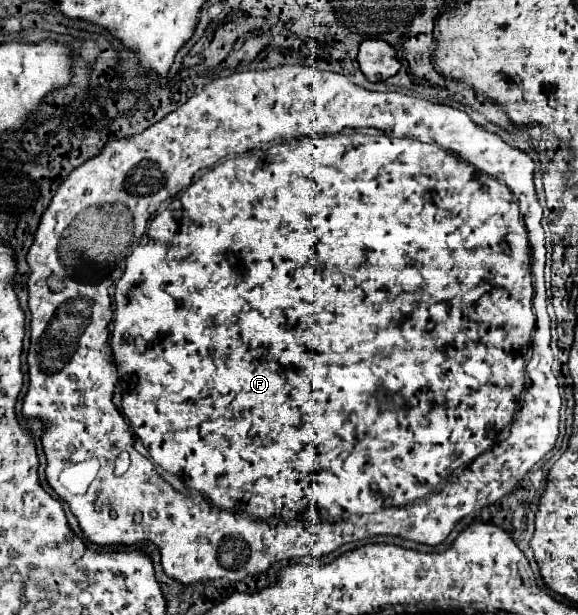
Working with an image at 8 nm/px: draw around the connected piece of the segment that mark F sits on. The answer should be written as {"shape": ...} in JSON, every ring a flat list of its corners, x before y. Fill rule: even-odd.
{"shape":[[294,64,294,66,278,66,278,68,270,68,270,70,250,70,250,72,236,72,236,74,230,74,230,76,226,76,226,78,218,78,218,80,216,80,216,82,210,82,210,84,206,84,206,86,204,86,204,90,202,90,202,92,198,92,198,94,196,94,196,96,192,96,192,98,190,98,190,100,188,100,188,102,186,102,186,104,182,104,182,106,180,106,180,108,178,108,178,110,174,110,174,112,172,112,172,114,168,114,168,116,166,116,166,118,162,118,162,120,160,120,160,122,156,122,156,124,152,124,152,126,150,126,150,128,146,128,146,130,144,130,144,132,142,132,142,134,134,134,134,136,130,136,130,138,124,138,124,140,114,140,114,142,108,142,108,144,106,144,106,148,104,148,104,150,102,150,102,152,100,152,100,154,98,154,98,156,94,156,94,158,92,158,92,160,88,160,88,162,84,162,84,164,82,164,82,166,78,166,78,168,76,168,76,170,74,170,74,172,72,172,72,174,70,174,70,176,68,176,68,178,66,178,66,180,64,180,64,182,62,182,62,184,60,184,60,188,58,188,58,190,56,190,56,194,54,194,54,198,52,198,52,202,50,202,50,206,48,206,48,210,46,210,46,212,44,212,44,216,42,216,42,220,40,220,40,226,38,226,38,232,36,232,36,236,34,236,34,244,32,244,32,246,30,246,30,252,28,252,28,256,26,256,26,258,28,258,28,266,30,266,30,278,28,278,28,292,30,292,30,302,28,302,28,306,30,306,30,314,32,314,32,322,30,322,30,328,32,328,32,336,30,336,30,354,28,354,28,372,30,372,30,388,28,388,28,394,26,394,26,398,24,398,24,408,22,408,22,414,24,414,24,416,26,416,26,418,42,418,42,420,46,420,46,424,48,424,48,428,46,428,46,432,44,432,44,438,42,438,42,446,44,446,44,454,46,454,46,460,48,460,48,466,46,466,46,478,48,478,48,482,50,482,50,486,52,486,52,488,54,488,54,492,56,492,56,494,58,494,58,496,60,496,60,498,62,498,62,500,64,500,64,502,68,502,68,506,70,506,70,510,72,510,72,514,74,514,74,516,76,516,76,518,78,518,78,522,80,522,80,528,82,528,82,530,84,530,84,534,86,534,86,538,88,538,88,540,90,540,90,542,94,542,94,544,100,544,100,546,112,546,112,544,132,544,132,542,142,542,142,540,150,540,150,542,154,542,154,544,156,544,156,546,158,546,158,548,160,548,160,552,162,552,162,566,164,566,164,572,166,572,166,574,168,574,168,576,170,576,170,578,176,578,176,580,180,580,180,582,184,582,184,584,192,584,192,582,198,582,198,580,216,580,216,578,226,578,226,580,230,580,230,582,236,582,236,580,242,580,242,578,246,578,246,576,248,576,248,574,260,574,260,572,266,572,266,570,268,570,268,568,270,568,270,566,272,566,272,564,274,564,274,562,280,562,280,560,284,560,284,558,302,558,302,556,312,556,312,558,322,558,322,556,326,556,326,554,330,554,330,552,334,552,334,550,336,550,336,548,340,548,340,546,342,546,342,544,348,544,348,542,356,542,356,540,364,540,364,538,372,538,372,536,380,536,380,534,386,534,386,536,400,536,400,538,404,538,404,540,412,540,412,542,418,542,418,544,428,544,428,546,438,546,438,544,442,544,442,542,444,542,444,540,446,540,446,536,448,536,448,534,450,534,450,530,452,530,452,528,454,528,454,524,456,524,456,522,458,522,458,520,460,520,460,518,462,518,462,516,464,516,464,514,470,514,470,512,472,512,472,510,476,510,476,508,482,508,482,506,486,506,486,504,492,504,492,502,496,502,496,500,498,500,498,498,502,498,502,496,506,496,506,494,510,494,510,492,512,492,512,490,514,490,514,488,516,488,516,484,518,484,518,482,522,482,522,478,524,478,524,474,526,474,526,472,528,472,528,470,530,470,530,468,532,468,532,466,534,466,534,464,536,464,536,462,538,462,538,460,542,460,542,458,544,458,544,456,546,456,546,452,548,452,548,450,550,450,550,448,552,448,552,446,554,446,554,442,556,442,556,438,558,438,558,422,560,422,560,416,558,416,558,410,560,410,560,404,562,404,562,398,560,398,560,390,558,390,558,382,556,382,556,376,554,376,554,374,552,374,552,351,551,351,551,348,550,348,550,343,551,343,551,332,550,332,550,325,551,325,551,319,550,319,550,317,549,317,549,315,548,315,548,312,547,312,547,301,546,301,546,287,545,287,545,284,544,284,544,269,545,269,545,263,546,263,546,246,545,246,545,233,544,233,544,230,542,230,542,226,540,226,540,218,542,218,542,206,540,206,540,204,538,204,538,198,536,198,536,192,534,192,534,182,532,182,532,180,534,180,534,166,536,166,536,164,534,164,534,162,532,162,532,158,530,158,530,156,528,156,528,154,524,154,524,152,520,152,520,150,514,150,514,148,512,148,512,146,508,146,508,144,506,144,506,142,504,142,504,140,502,140,502,138,500,138,500,136,496,136,496,134,490,134,490,132,486,132,486,130,484,130,484,128,480,128,480,126,476,126,476,124,474,124,474,122,472,122,472,120,470,120,470,118,468,118,468,114,466,114,466,112,460,112,460,110,456,110,456,108,450,108,450,106,440,106,440,104,432,104,432,102,428,102,428,100,422,100,422,98,412,98,412,96,406,96,406,94,400,94,400,92,370,92,370,90,364,90,364,88,360,88,360,86,356,86,356,84,352,84,352,82,350,82,350,80,348,80,348,78,346,78,346,76,342,76,342,74,334,74,334,72,320,72,320,70,314,70,314,68,304,68,304,66,298,66,298,64],[368,126,372,126,372,128,378,128,378,130,382,130,382,132,384,132,384,134,392,134,392,136,398,136,398,138,390,138,390,136,384,136,384,134,382,134,382,136,364,136,364,134,350,134,350,136,348,136,348,134,338,134,338,132,342,132,342,128,352,128,352,130,358,130,358,128,368,128],[280,140,290,140,290,142,282,142,282,144,276,144,276,146,272,146,272,148,268,148,268,150,260,150,260,148,262,148,262,146,266,146,266,144,268,144,268,142,280,142],[226,154,244,154,244,156,238,156,238,158,232,158,232,160,226,160,226,162,224,162,224,164,220,164,220,166,216,166,216,168,214,168,214,170,210,170,210,172,206,172,206,174,204,174,204,176,202,176,202,178,200,178,200,180,196,180,196,182,194,182,194,184,190,184,190,180,192,180,192,178,194,178,194,176,196,176,196,172,198,172,198,170,202,170,202,168,208,168,208,166,212,166,212,164,216,164,216,162,218,162,218,160,220,160,220,158,224,158,224,156,226,156],[170,196,174,196,174,198,172,198,172,202,170,202,170,204,168,204,168,208,166,208,166,210,164,210,164,212,158,212,158,216,156,216,156,218,154,218,154,220,152,220,152,222,150,222,150,226,148,226,148,232,146,232,146,224,148,224,148,220,150,220,150,218,152,218,152,216,154,216,154,212,156,212,156,210,158,210,158,208,160,208,160,206,158,206,158,204,160,204,160,202,164,202,164,200,168,200,168,198,170,198],[518,206,520,206,520,212,522,212,522,218,524,218,524,224,526,224,526,230,528,230,528,232,526,232,526,230,524,230,524,226,522,226,522,222,520,222,520,214,518,214],[112,286,116,286,116,296,114,296,114,330,112,330,112,308,110,308,110,296,108,296,108,290,110,290,110,288,112,288],[532,330,534,330,534,335,533,335,533,338,532,338,532,344,531,344,531,345,532,345,532,355,531,355,531,356,530,356,530,360,528,360,528,340,530,340,530,334,532,334],[526,376,528,376,528,382,526,382,526,400,524,400,524,402,522,402,522,406,520,406,520,410,518,410,518,412,516,412,516,408,518,408,518,404,520,404,520,398,522,398,522,392,524,392,524,380,526,380],[118,378,120,378,120,382,122,382,122,386,124,386,124,398,122,398,122,394,121,394,121,393,116,393,116,388,118,388],[121,400,122,400,122,412,124,412,124,414,126,414,126,418,128,418,128,420,130,420,130,426,132,426,132,430,134,430,134,434,132,434,132,430,130,430,130,426,129,426,129,425,128,425,128,423,127,423,127,422,126,422,126,420,124,420,124,416,122,416,122,412,120,412,120,410,118,410,118,406,116,406,116,405,121,405],[508,424,510,424,510,434,508,434,508,436,506,436,506,438,504,438,504,440,500,440,500,434,502,434,502,430,504,430,504,428,506,428,506,426,508,426],[122,450,128,450,128,454,130,454,130,468,128,468,128,470,126,470,126,474,122,474,122,476,114,476,114,460,116,460,116,456,118,456,118,454,120,454,120,452,122,452],[82,468,94,468,94,476,86,476,86,472,82,472],[440,484,442,484,442,490,440,490,440,491,435,491,435,492,434,492,434,490,436,490,436,488,438,488,438,486,440,486],[392,502,394,502,394,506,402,506,402,504,406,504,406,506,402,506,402,508,400,508,400,510,402,510,402,512,394,512,394,510,392,510],[306,508,316,508,316,510,318,510,318,512,320,512,320,514,328,514,328,516,330,516,330,518,334,518,334,516,352,516,352,514,370,514,370,512,374,512,374,514,370,514,370,516,352,516,352,518,348,518,348,520,344,520,344,518,340,518,340,520,330,520,330,518,328,518,328,516,316,516,316,518,314,518,314,520,304,520,304,522,294,522,294,524,292,524,292,522,285,522,285,521,284,521,284,520,298,520,298,518,300,518,300,516,302,516,302,514,304,514,304,510,306,510]]}

